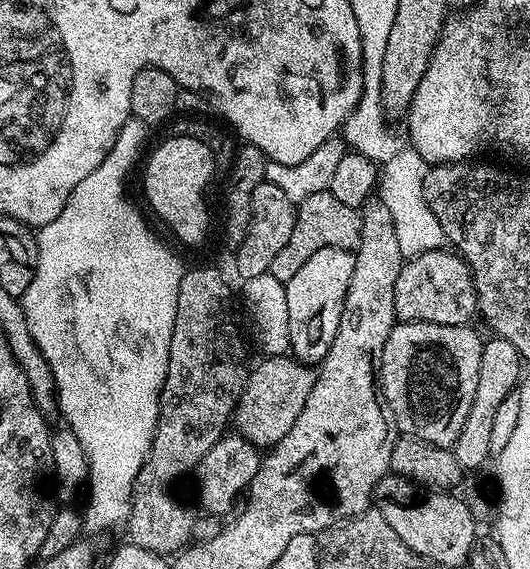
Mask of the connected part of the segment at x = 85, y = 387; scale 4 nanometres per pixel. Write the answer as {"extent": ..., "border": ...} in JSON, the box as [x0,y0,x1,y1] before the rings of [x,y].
{"extent":[19,116,183,534],"border":[[[130,116],[123,124],[119,136],[115,136],[115,144],[107,152],[103,164],[99,164],[99,168],[95,168],[95,172],[91,172],[91,176],[79,180],[79,184],[75,184],[75,192],[71,192],[63,212],[59,212],[59,216],[55,220],[51,220],[51,224],[42,226],[36,231],[37,271],[35,280],[31,280],[31,288],[27,288],[27,292],[19,299],[21,307],[25,310],[27,326],[31,328],[31,336],[53,373],[57,410],[65,417],[64,425],[77,437],[79,444],[83,444],[83,452],[87,456],[89,507],[83,510],[83,522],[88,529],[90,526],[97,534],[103,533],[104,530],[113,530],[116,526],[124,527],[129,521],[133,485],[151,452],[151,444],[157,431],[157,421],[161,411],[161,389],[169,367],[171,332],[175,328],[175,312],[179,304],[179,284],[183,265],[181,266],[180,260],[149,231],[149,226],[141,219],[140,212],[125,199],[125,177],[132,172],[133,165],[137,161],[139,161],[138,163],[142,161],[141,149],[144,148],[149,134],[151,134],[150,127],[146,126],[143,120]]]}

